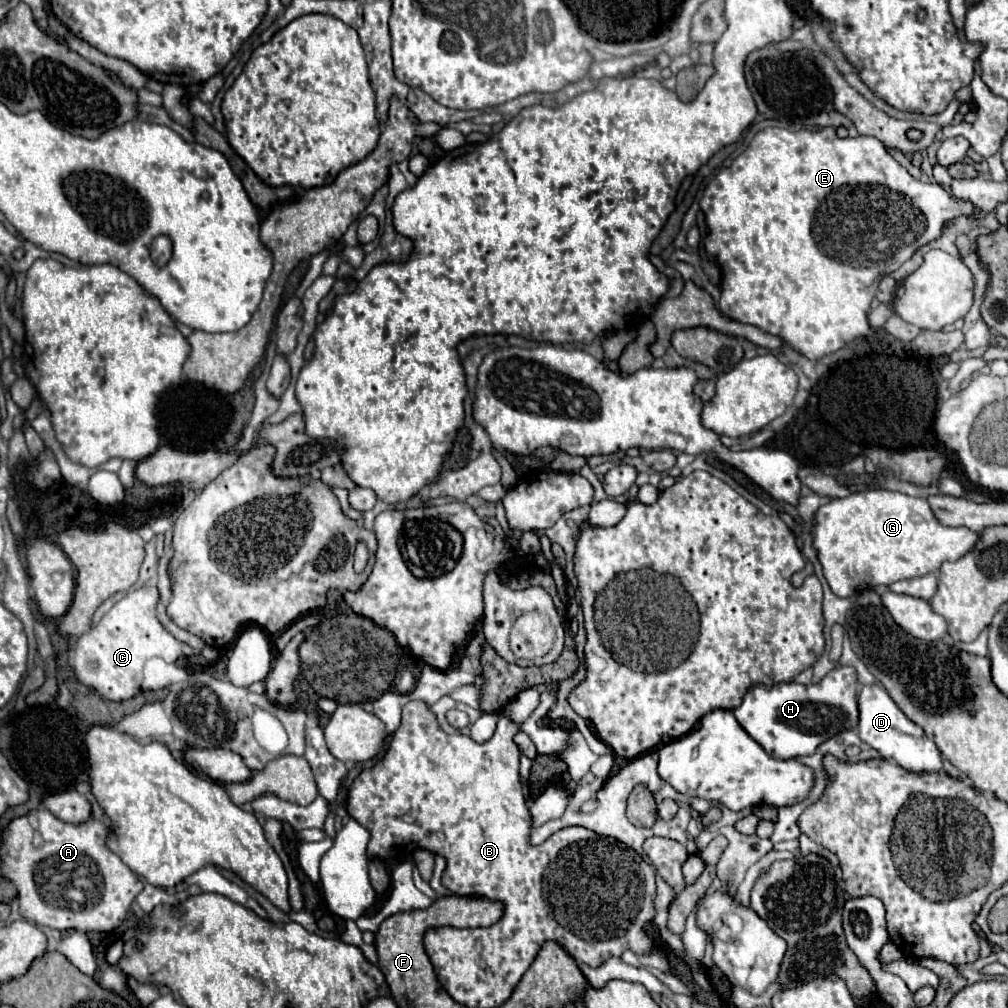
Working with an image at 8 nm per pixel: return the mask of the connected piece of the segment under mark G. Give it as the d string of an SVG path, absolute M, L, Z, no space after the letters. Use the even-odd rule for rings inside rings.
M866 490L858 494L850 494L846 498L836 498L830 504L820 506L816 512L816 524L814 524L814 548L820 556L824 576L832 588L832 592L840 598L848 598L854 592L864 590L872 584L872 588L890 586L896 580L908 580L932 574L940 568L946 560L958 560L966 556L976 542L980 540L978 532L972 532L964 526L944 526L936 520L930 504L926 498L914 498L900 492L888 492L888 490Z

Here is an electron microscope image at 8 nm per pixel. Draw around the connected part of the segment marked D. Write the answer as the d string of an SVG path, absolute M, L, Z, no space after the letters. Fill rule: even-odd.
M880 684L864 686L858 696L858 708L860 708L860 724L858 724L858 736L862 742L878 750L878 754L886 760L894 760L898 766L912 774L922 772L944 772L944 758L942 752L936 748L932 740L926 738L924 730L910 722L902 710L896 706L896 702L886 694L886 690Z

